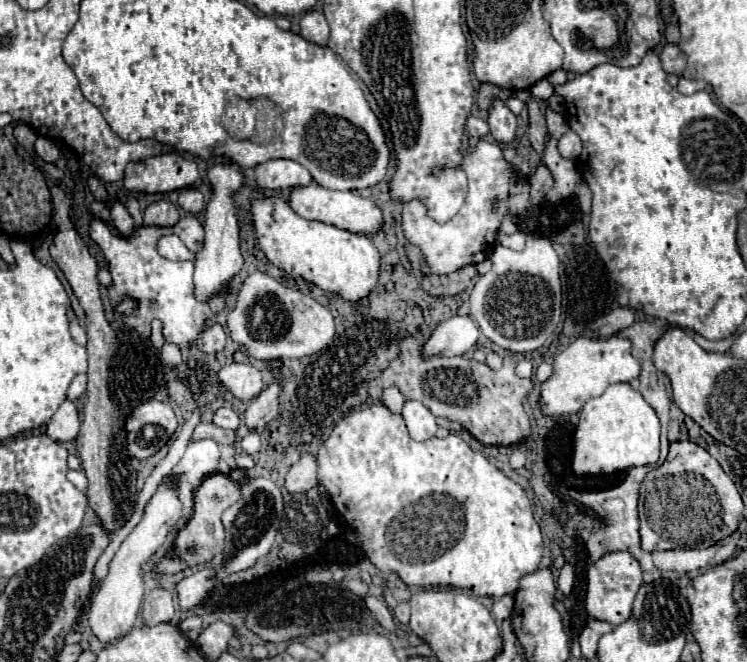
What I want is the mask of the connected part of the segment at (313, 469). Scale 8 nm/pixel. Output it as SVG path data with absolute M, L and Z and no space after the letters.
M305 453L289 469L289 473L285 477L285 489L289 493L307 493L313 487L319 487L319 483L317 483L317 459L313 455Z

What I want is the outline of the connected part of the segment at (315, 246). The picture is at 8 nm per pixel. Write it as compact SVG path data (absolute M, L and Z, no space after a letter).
M281 197L253 199L251 215L261 251L275 267L283 269L285 273L303 277L323 291L341 295L345 301L359 301L377 287L381 255L375 249L371 237L349 233L321 221L307 221L299 217Z

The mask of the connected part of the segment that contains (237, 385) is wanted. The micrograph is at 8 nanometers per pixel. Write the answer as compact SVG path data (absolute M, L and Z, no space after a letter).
M229 363L219 369L217 373L221 385L233 393L239 401L251 401L255 399L263 389L261 371L255 365L243 365L243 363Z

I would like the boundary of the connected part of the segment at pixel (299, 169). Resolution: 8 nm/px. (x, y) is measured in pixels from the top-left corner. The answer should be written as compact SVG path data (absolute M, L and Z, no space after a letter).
M273 159L255 167L255 181L261 189L293 189L309 185L309 171L291 159Z

